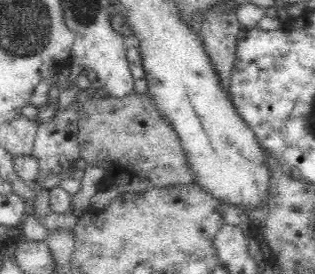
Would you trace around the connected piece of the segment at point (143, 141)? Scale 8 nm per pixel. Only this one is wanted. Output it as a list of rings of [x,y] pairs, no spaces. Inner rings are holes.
[[[134,93],[126,98],[110,98],[97,94],[94,98],[89,98],[80,108],[77,139],[80,143],[79,156],[88,165],[99,166],[105,172],[99,190],[117,186],[120,193],[140,192],[144,188],[186,186],[195,182],[176,129],[168,122],[167,116],[158,110],[148,93]]]

